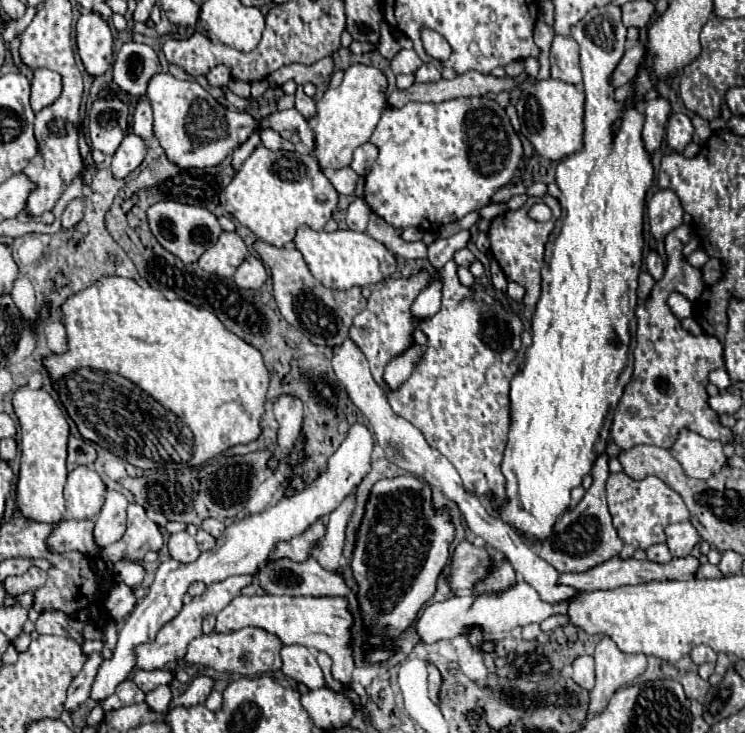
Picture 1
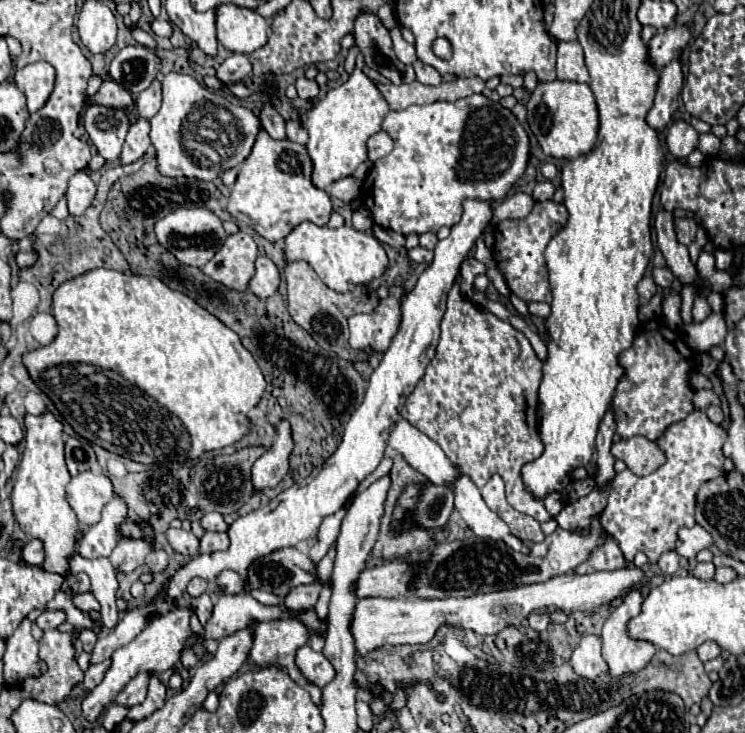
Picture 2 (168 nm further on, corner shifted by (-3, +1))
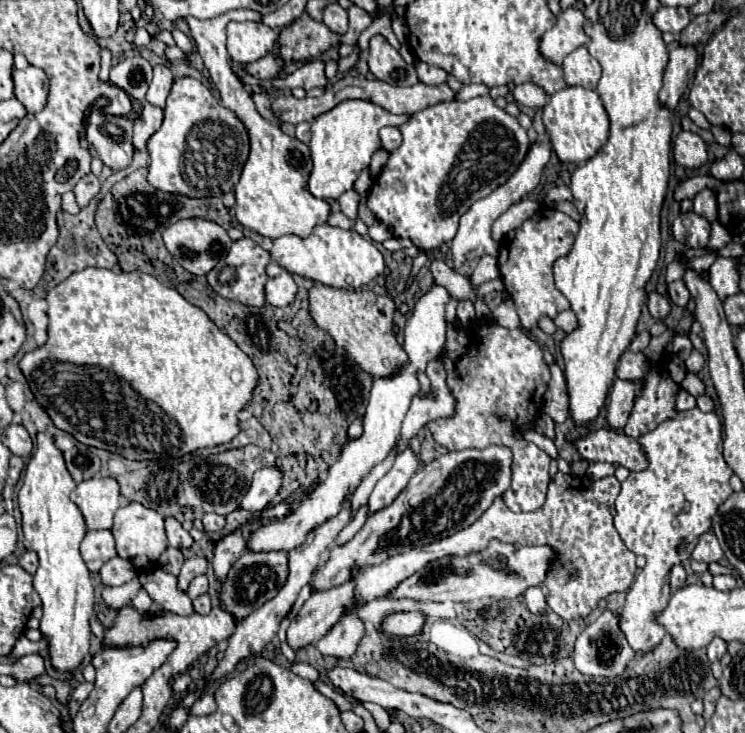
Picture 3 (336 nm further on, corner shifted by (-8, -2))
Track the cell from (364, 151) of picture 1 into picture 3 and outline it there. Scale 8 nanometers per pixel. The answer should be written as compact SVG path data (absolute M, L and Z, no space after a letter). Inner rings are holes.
M383 127L379 131L379 139L381 139L381 147L385 151L393 151L401 145L401 133L397 127Z

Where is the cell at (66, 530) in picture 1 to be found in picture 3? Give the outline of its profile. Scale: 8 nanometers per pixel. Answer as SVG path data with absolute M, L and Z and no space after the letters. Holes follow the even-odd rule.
M27 549L27 551L21 555L21 561L19 561L19 565L23 567L25 571L29 571L29 573L35 573L35 571L37 571L37 567L39 567L39 557L35 555L35 551Z

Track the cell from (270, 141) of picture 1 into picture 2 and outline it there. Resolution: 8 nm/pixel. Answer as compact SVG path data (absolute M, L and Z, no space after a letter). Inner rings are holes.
M262 106L258 120L262 124L262 128L276 140L284 140L286 138L286 130L284 130L284 118L280 116L280 112L272 106Z

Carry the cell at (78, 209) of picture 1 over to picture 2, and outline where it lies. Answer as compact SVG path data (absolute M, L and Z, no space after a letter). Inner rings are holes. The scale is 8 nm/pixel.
M80 170L70 178L66 198L68 198L68 210L72 216L80 216L82 212L86 212L94 196L96 196L96 184L90 180L90 176L84 170Z

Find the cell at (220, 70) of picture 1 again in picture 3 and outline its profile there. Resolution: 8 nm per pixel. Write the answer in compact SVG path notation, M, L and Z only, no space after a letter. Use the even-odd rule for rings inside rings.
M269 53L269 55L265 55L265 57L259 59L259 61L247 63L247 65L245 65L245 71L247 71L249 75L253 75L255 79L271 79L271 77L277 77L277 73L281 71L281 65L283 65L283 63Z

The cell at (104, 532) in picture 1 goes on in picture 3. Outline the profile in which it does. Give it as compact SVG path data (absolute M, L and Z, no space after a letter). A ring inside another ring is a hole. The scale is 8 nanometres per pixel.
M109 529L107 531L87 531L81 543L81 557L91 573L99 573L103 563L113 559L115 555L117 555L115 539Z

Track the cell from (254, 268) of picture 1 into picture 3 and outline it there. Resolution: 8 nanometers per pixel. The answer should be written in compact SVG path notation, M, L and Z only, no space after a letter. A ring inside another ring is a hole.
M275 261L267 265L267 285L265 285L265 299L275 307L285 307L295 299L297 285L293 277Z

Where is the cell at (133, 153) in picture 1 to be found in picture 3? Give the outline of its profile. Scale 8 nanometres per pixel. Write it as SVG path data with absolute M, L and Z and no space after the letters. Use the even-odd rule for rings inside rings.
M143 103L143 113L139 119L135 119L135 127L133 127L133 147L135 151L145 149L149 137L161 127L163 121L163 111L151 103Z

